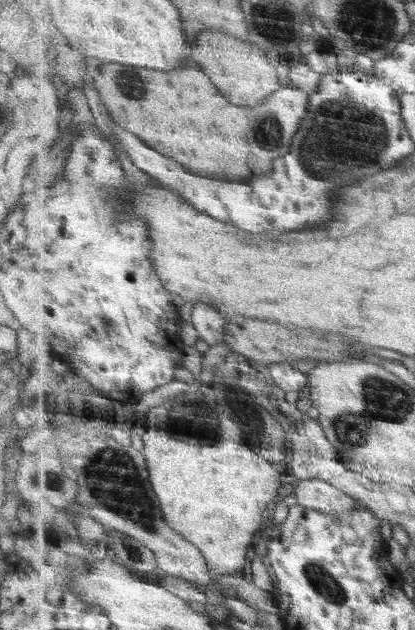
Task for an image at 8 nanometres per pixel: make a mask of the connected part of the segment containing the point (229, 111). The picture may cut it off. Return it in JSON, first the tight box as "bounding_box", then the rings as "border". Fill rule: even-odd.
{"bounding_box":[94,55,312,180],"border":[[[192,55],[189,58],[186,62],[192,64],[178,72],[104,63],[94,86],[116,123],[138,132],[158,152],[186,164],[196,174],[234,180],[272,173],[275,161],[292,150],[294,136],[309,116],[312,95],[291,85],[274,92],[262,106],[238,106],[220,94],[204,70],[194,66]]]}

